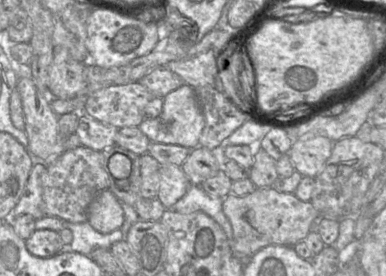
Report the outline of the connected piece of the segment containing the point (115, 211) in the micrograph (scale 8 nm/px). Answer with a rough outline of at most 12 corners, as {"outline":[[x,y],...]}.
{"outline":[[105,189],[88,208],[88,222],[98,232],[121,229],[121,202]]}

